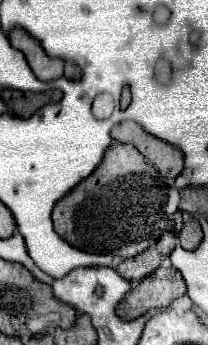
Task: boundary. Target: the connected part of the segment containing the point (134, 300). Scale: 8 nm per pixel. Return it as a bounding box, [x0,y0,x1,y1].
[116,267,186,321]

